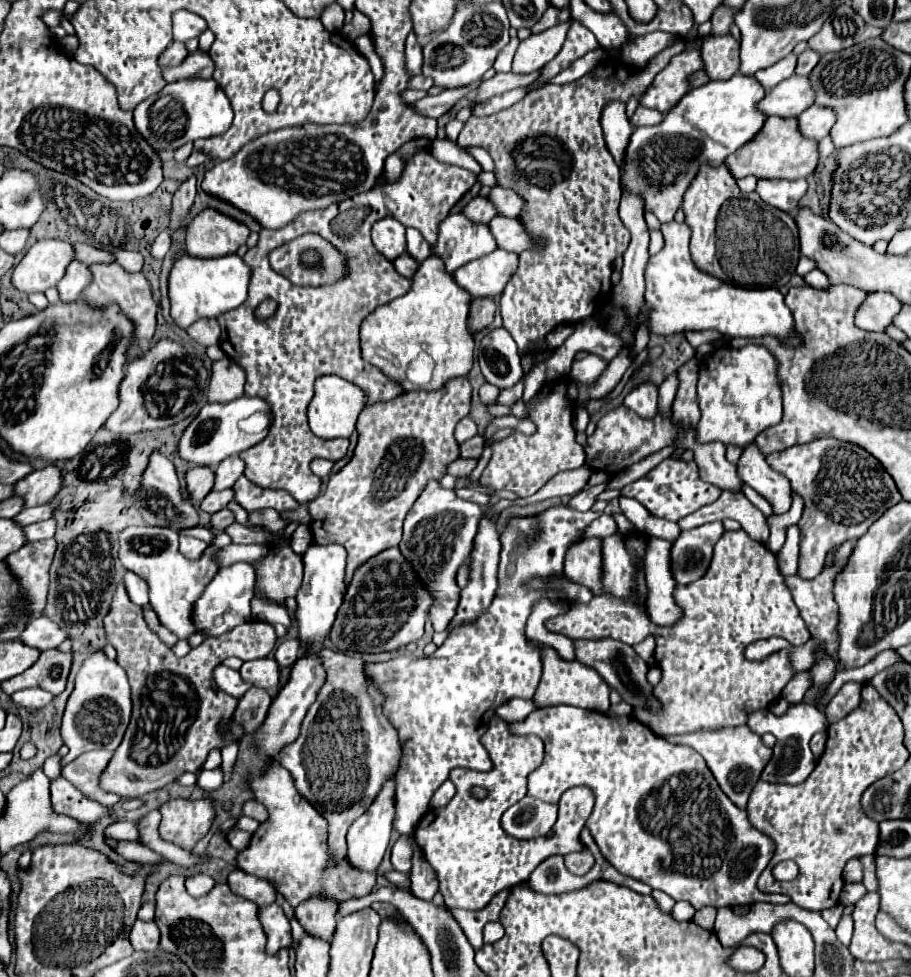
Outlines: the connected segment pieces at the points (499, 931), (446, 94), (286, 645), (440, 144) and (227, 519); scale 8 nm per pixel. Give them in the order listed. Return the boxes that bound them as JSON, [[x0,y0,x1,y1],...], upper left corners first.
[[484,922,504,942],[412,80,480,118],[274,640,300,668],[430,138,482,174],[210,508,234,532]]

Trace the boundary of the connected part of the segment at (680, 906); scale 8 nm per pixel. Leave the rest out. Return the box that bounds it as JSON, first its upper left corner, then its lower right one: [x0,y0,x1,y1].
[672,900,696,920]

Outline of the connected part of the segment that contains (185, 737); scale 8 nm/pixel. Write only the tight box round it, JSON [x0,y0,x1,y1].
[100,586,276,798]

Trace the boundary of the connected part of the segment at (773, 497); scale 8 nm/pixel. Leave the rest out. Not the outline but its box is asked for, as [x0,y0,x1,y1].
[738,444,792,514]

